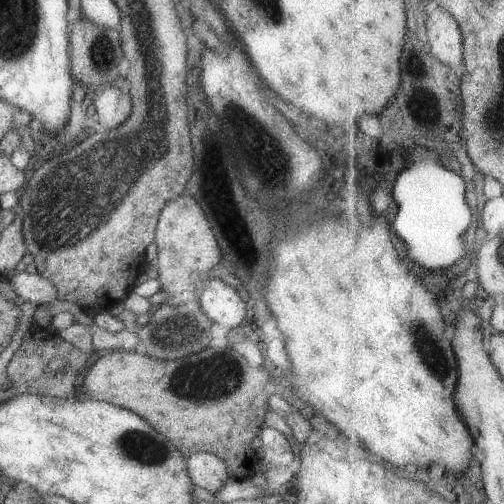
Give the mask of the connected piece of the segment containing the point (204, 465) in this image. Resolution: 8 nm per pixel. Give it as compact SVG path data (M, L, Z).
M197 452L185 457L189 480L199 488L215 494L227 480L228 472L222 459L213 453Z

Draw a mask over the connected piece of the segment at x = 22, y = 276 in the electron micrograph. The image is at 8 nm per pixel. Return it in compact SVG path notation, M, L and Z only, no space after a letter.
M15 272L8 281L13 288L12 293L15 293L22 301L34 304L36 307L57 299L55 286L37 273Z

